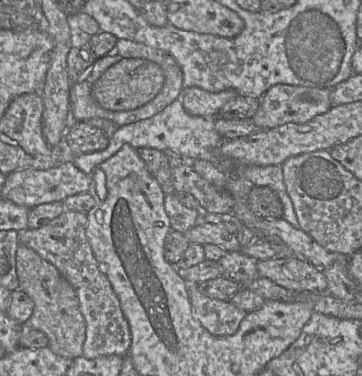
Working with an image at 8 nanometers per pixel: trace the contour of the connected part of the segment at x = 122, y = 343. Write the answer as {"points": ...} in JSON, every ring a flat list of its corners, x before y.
{"points":[[65,210,57,218,37,229,19,232,19,244,33,249,52,263,73,286,86,322,83,356,95,359,101,356,129,355,131,331,120,301,106,274,100,268,86,236,87,213]]}

